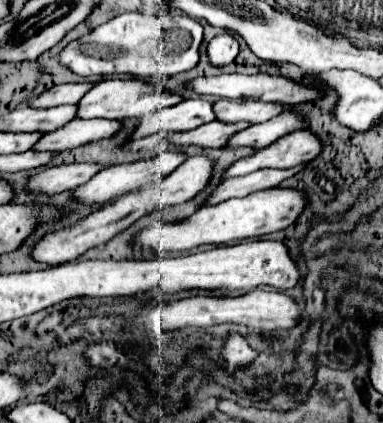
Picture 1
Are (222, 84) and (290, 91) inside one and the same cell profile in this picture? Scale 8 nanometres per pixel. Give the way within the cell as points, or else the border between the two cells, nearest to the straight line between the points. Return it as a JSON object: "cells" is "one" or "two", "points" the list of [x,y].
{"cells":"one","points":[[284,89]]}

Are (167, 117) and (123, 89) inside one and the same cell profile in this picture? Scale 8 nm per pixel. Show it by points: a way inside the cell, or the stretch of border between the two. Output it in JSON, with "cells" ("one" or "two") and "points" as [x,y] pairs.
{"cells":"two","points":[[140,119],[142,116],[150,115],[151,113],[157,112],[159,109],[175,106],[176,104],[179,104],[183,99]]}

